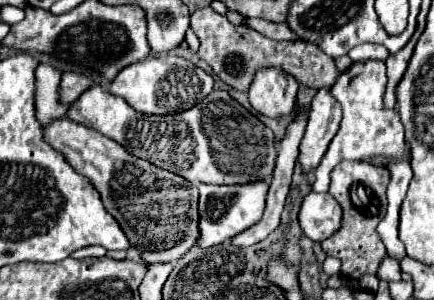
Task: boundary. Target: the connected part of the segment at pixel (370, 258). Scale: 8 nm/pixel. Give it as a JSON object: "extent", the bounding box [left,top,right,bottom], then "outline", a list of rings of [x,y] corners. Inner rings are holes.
{"extent":[322,160,390,278],"outline":[[[344,160],[332,170],[330,176],[330,194],[342,206],[342,224],[322,242],[322,250],[328,256],[342,260],[342,274],[346,278],[360,278],[366,272],[376,274],[380,260],[386,256],[386,248],[376,234],[376,224],[386,214],[386,186],[390,172],[384,166],[374,166],[370,162]]]}

